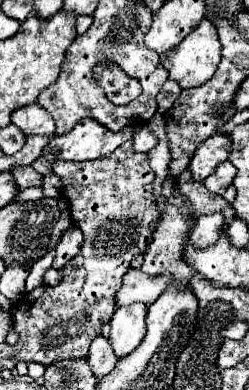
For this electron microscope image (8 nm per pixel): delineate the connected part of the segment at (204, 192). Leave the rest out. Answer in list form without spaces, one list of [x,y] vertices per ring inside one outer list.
[[[185,170],[179,178],[177,178],[177,188],[179,192],[191,200],[191,206],[195,208],[195,214],[197,218],[203,216],[203,214],[211,214],[215,210],[223,210],[225,214],[225,220],[229,222],[233,218],[233,210],[231,206],[223,200],[223,196],[215,196],[211,194],[203,182],[197,182],[197,180],[191,180],[191,172]]]

